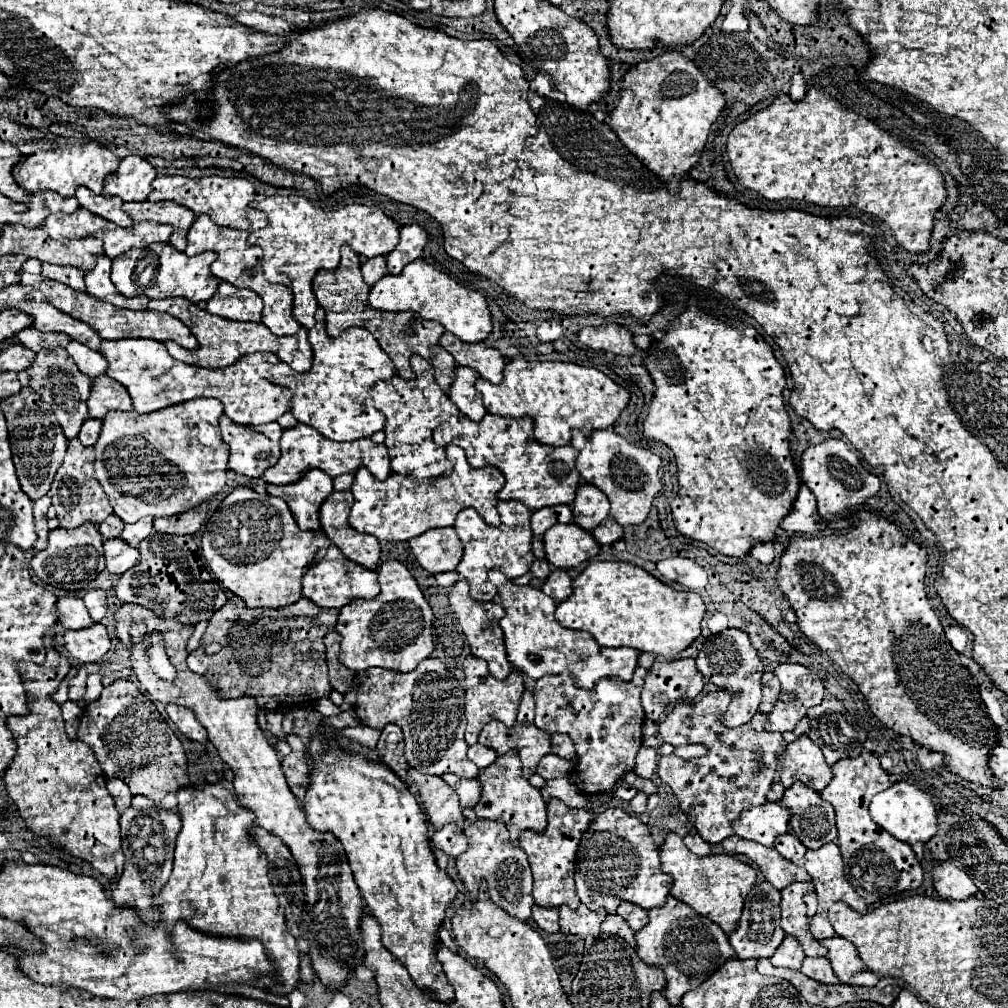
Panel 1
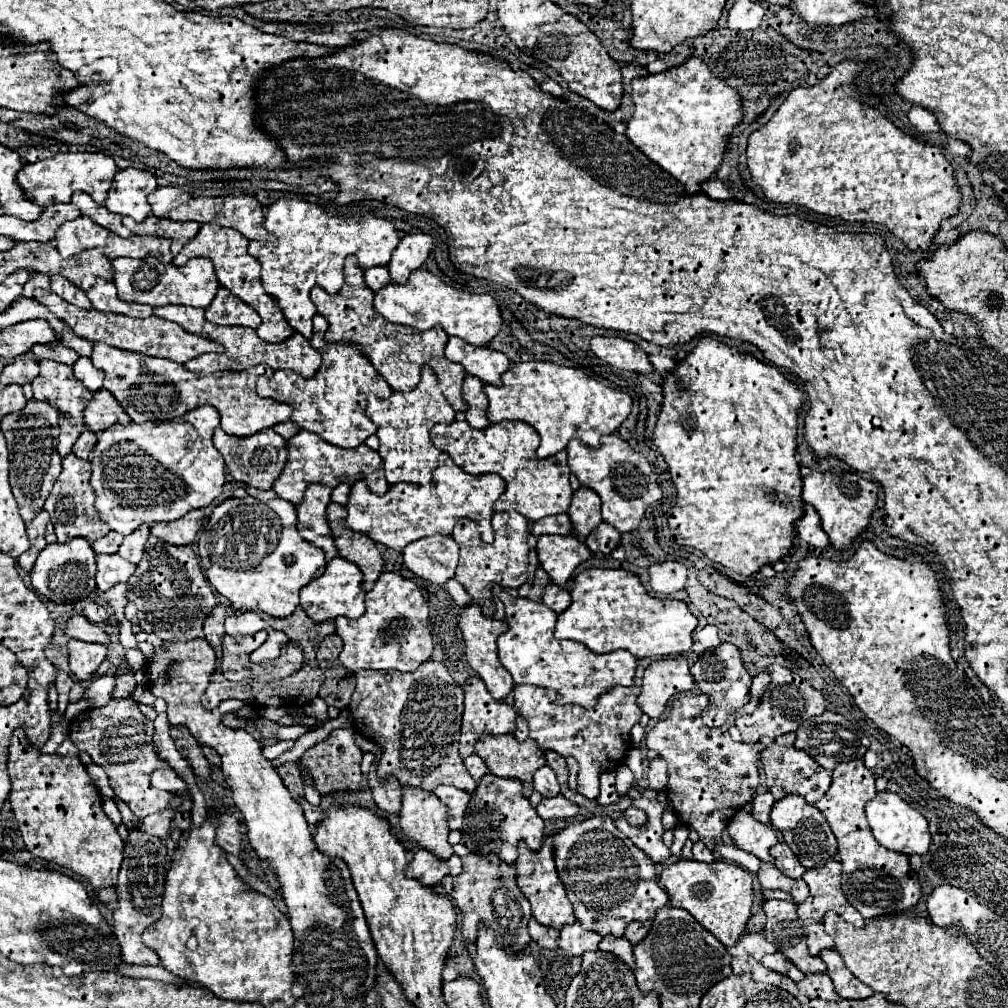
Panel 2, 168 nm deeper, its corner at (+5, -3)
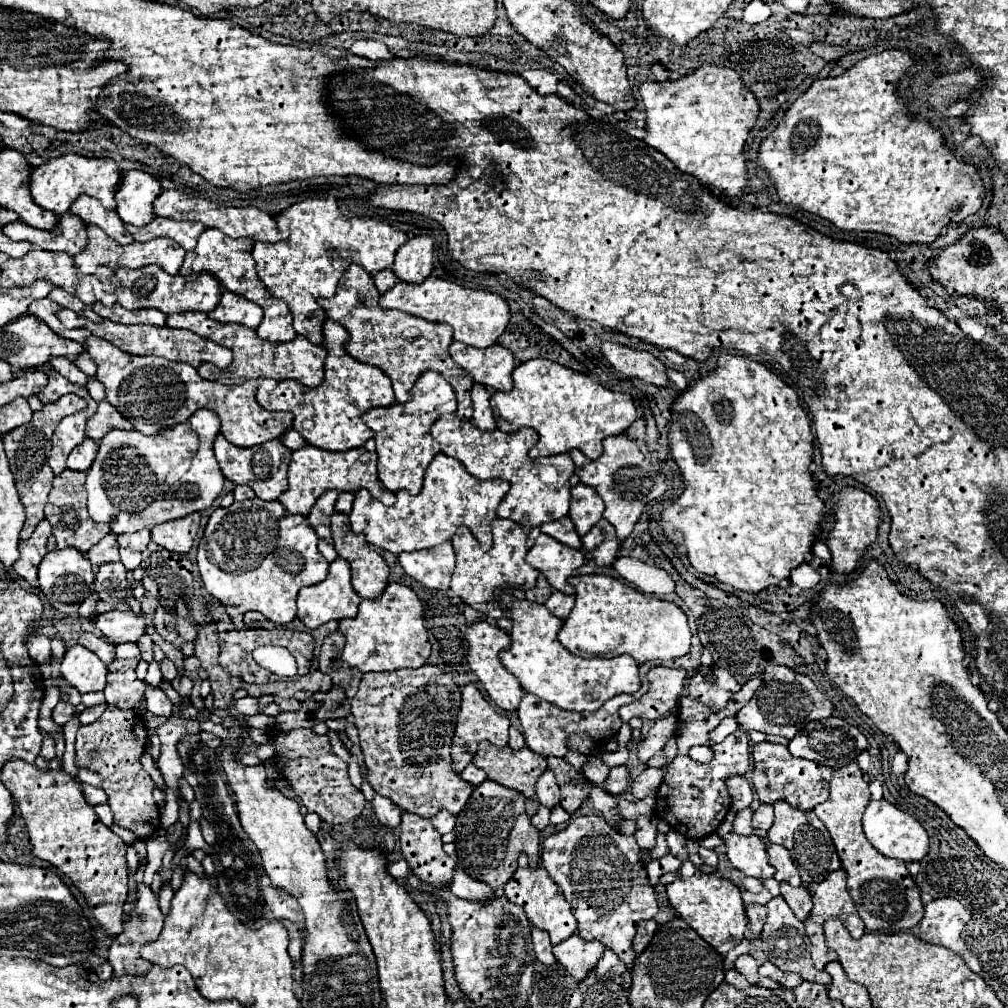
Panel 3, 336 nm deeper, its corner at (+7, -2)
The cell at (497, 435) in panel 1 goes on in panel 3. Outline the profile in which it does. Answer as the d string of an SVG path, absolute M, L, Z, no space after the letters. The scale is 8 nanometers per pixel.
M443 415L443 452L445 455L451 455L455 459L459 459L467 471L477 477L477 479L507 479L511 483L511 491L507 493L507 497L501 501L497 515L501 519L511 519L521 527L541 527L547 521L557 521L561 517L565 517L569 513L569 499L571 499L571 485L569 485L569 477L575 471L575 465L571 461L569 455L553 455L553 457L545 457L541 459L541 463L537 465L537 461L533 461L527 453L529 449L537 443L537 433L533 429L521 429L517 433L501 433L501 431L481 431L477 429L471 421L463 421L457 415Z

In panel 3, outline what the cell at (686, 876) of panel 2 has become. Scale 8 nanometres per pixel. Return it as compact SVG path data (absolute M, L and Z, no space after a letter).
M695 873L689 879L675 879L667 885L667 897L673 909L679 911L681 919L687 921L691 929L699 933L719 955L727 955L735 945L739 945L747 931L747 915L741 901L741 891L731 881L725 881L717 875Z

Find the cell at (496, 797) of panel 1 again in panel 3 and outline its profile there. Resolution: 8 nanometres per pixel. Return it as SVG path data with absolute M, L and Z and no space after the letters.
M489 779L473 789L467 805L457 815L453 833L457 865L469 877L489 883L493 889L501 889L511 879L521 851L525 851L531 859L539 857L539 831L531 825L531 819L525 813L525 797Z

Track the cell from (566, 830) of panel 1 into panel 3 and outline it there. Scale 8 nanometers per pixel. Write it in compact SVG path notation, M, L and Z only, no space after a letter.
M525 853L519 855L519 867L517 867L515 875L509 879L509 883L503 887L503 895L509 901L513 901L515 905L521 905L525 909L525 915L531 921L531 925L541 931L547 931L553 945L565 941L567 937L571 937L577 931L577 921L571 913L571 905L563 897L561 889L555 885L555 881L551 881L551 877L547 875L547 871L543 867L531 869L527 865Z

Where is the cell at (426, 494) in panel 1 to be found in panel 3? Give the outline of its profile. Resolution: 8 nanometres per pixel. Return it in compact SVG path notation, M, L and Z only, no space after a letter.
M439 453L425 471L423 489L419 495L397 491L397 503L387 507L375 497L371 497L369 491L357 491L353 511L349 515L351 529L353 533L363 533L369 545L399 555L403 551L429 549L443 541L449 541L455 531L465 525L481 543L481 549L487 551L491 549L493 541L491 521L497 517L497 505L507 495L509 487L511 485L505 479L481 481L469 475L461 461Z

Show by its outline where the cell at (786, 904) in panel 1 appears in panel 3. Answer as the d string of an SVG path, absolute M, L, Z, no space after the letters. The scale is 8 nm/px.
M773 897L767 903L767 909L769 909L769 915L767 915L767 921L765 921L765 927L763 927L763 933L761 933L761 949L767 953L767 959L783 971L799 973L805 981L829 985L831 983L829 973L813 967L813 963L811 963L811 943L809 943L809 937L805 935L803 923L791 913L791 909L783 901L783 897Z

